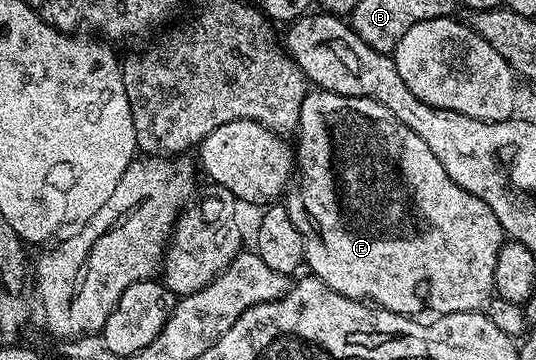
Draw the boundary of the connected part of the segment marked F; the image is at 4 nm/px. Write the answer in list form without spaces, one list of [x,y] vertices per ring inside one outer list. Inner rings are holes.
[[[310,90],[303,105],[299,109],[299,117],[295,128],[295,182],[288,188],[284,196],[283,205],[287,213],[291,213],[291,221],[295,221],[295,229],[303,237],[306,268],[310,267],[312,274],[324,281],[328,287],[335,289],[335,293],[345,295],[348,299],[360,299],[370,305],[384,307],[386,311],[393,311],[397,315],[410,317],[420,316],[420,311],[433,310],[434,316],[476,311],[484,308],[494,294],[495,261],[499,261],[499,249],[507,242],[503,225],[499,225],[499,217],[491,213],[491,205],[487,205],[479,197],[467,193],[451,177],[447,177],[447,169],[439,165],[439,157],[427,149],[427,141],[419,137],[391,109],[379,105],[379,101],[367,97],[347,97],[339,93]]]

